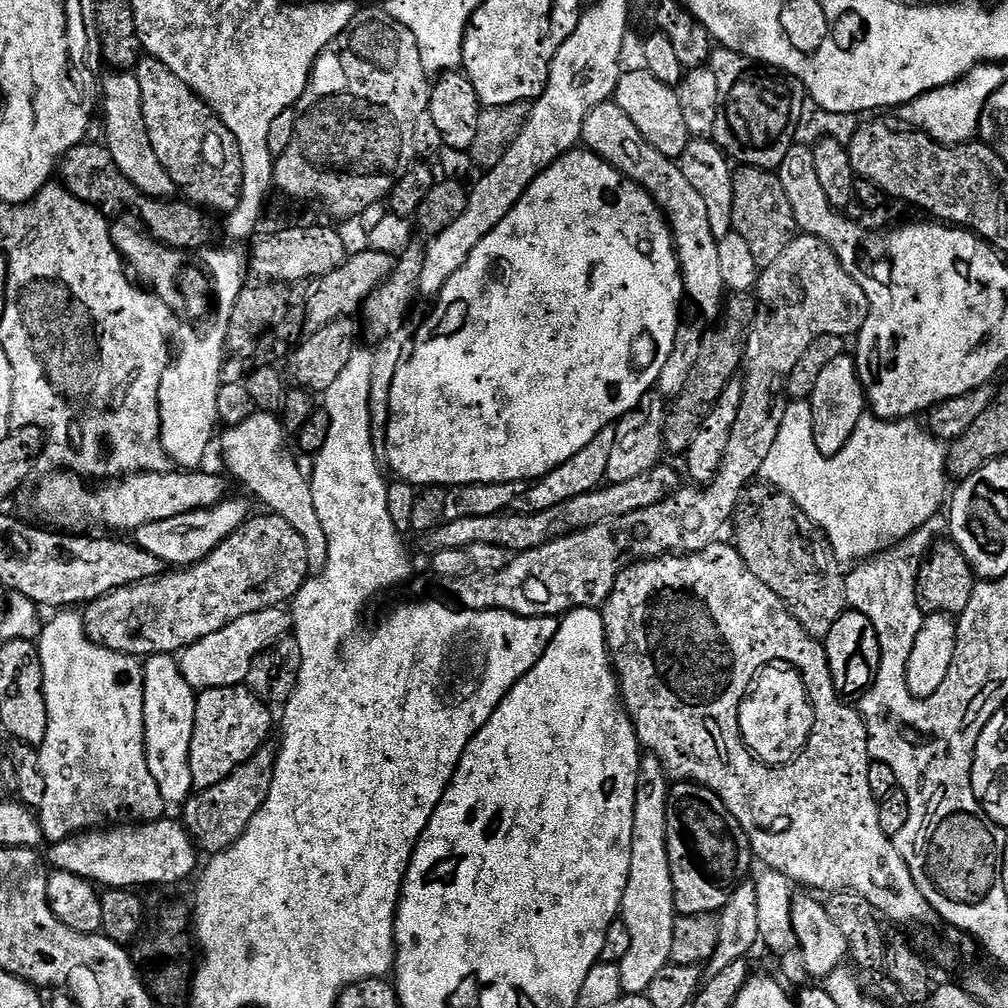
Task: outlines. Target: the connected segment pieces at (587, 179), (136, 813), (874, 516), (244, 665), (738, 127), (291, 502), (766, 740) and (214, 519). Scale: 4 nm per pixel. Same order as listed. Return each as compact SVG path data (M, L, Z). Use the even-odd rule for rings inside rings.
M573 150L559 156L545 172L534 178L510 214L474 246L470 258L466 258L466 266L446 282L433 303L437 304L432 313L419 325L415 343L398 366L390 387L387 467L393 468L399 479L413 486L539 480L550 470L562 466L562 462L574 458L582 446L594 442L601 430L613 427L627 412L633 412L642 398L659 385L662 366L666 366L666 358L670 358L670 350L674 350L676 331L682 323L680 303L683 305L685 300L672 232L660 207L652 201L652 195L593 152Z
M60 610L55 613L52 621L45 623L40 629L38 647L40 661L44 671L44 697L46 698L46 738L38 746L42 778L46 778L46 798L42 798L42 806L38 810L40 828L43 839L48 842L64 840L67 836L75 836L78 832L99 829L101 826L123 826L133 822L158 820L165 815L166 805L158 790L158 782L154 782L154 774L150 774L150 766L146 762L144 749L144 669L141 661L134 656L123 656L109 648L98 646L88 640L84 633L84 618L76 610Z
M792 400L789 405L784 408L778 426L778 438L774 438L774 446L770 446L766 462L762 462L760 476L763 483L771 484L779 492L784 492L804 511L806 518L816 523L817 528L827 536L837 560L863 562L879 552L885 552L941 511L949 491L948 482L950 483L946 475L948 453L945 445L923 423L912 418L882 420L878 416L865 414L842 450L832 457L824 457L818 452L814 434L811 433L809 401Z
M283 607L246 614L179 653L180 670L194 690L234 688L243 685L248 679L250 666L256 655L271 644L277 644L279 640L285 639L292 631L292 617Z
M719 46L713 47L710 67L714 78L718 78L718 122L714 143L737 165L779 169L782 158L786 158L794 143L806 97L804 85L780 68Z
M259 411L246 422L223 432L222 456L229 472L263 502L269 513L285 518L301 534L306 544L309 575L321 573L329 557L329 540L314 507L312 483L300 473L297 457L293 454L281 419Z
M780 660L780 666L774 668L776 670L762 670L762 674L752 675L740 694L740 710L734 713L735 720L746 726L750 758L752 752L756 752L766 760L776 758L776 764L782 764L795 759L796 751L802 748L806 738L810 738L810 726L814 726L818 712L810 694L806 694L805 684L802 682L804 672L798 670L792 660ZM750 732L756 732L756 736L752 738Z
M225 498L212 508L199 508L178 518L150 522L136 529L134 543L142 550L154 554L166 566L191 566L204 560L230 534L234 534L250 519L248 504L244 500Z

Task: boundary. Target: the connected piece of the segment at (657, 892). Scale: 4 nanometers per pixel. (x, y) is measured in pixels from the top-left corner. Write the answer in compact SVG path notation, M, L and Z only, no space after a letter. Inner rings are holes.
M651 754L641 755L638 786L634 790L634 838L630 850L630 878L626 882L622 909L622 919L630 930L630 950L626 950L626 958L622 958L619 964L624 992L630 996L647 993L658 970L662 970L662 966L669 964L672 958L674 926L678 913L666 846L669 791L670 777L658 757Z

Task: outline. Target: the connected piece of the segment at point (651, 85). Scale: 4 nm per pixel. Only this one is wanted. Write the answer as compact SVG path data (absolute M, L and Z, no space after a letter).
M643 70L625 71L616 87L614 103L622 110L626 110L630 122L638 126L642 138L646 138L646 142L650 142L654 150L666 154L666 158L679 161L682 150L686 150L690 137L686 130L686 122L682 119L682 106L678 102L676 88L658 82L654 74Z

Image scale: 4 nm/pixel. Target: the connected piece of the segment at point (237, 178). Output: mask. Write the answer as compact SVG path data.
M141 59L134 73L142 90L142 116L145 118L150 143L154 146L163 169L176 183L177 193L183 199L205 209L213 208L221 214L233 212L238 206L241 192L244 191L244 171L240 169L240 162L237 159L240 147L232 131L216 117L215 112L197 96L194 89L186 86L182 78L178 78L178 74L169 70L162 61Z

